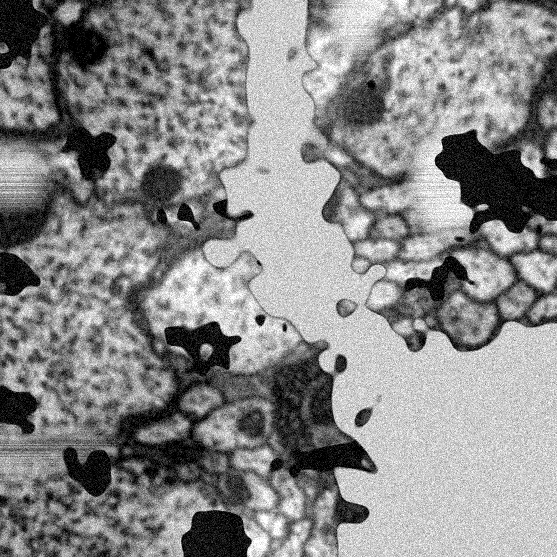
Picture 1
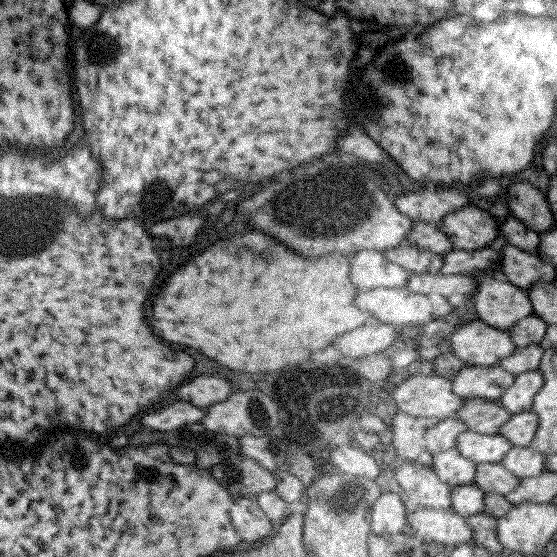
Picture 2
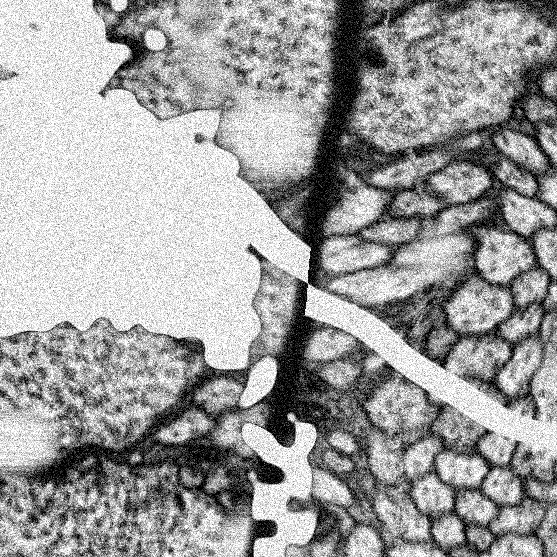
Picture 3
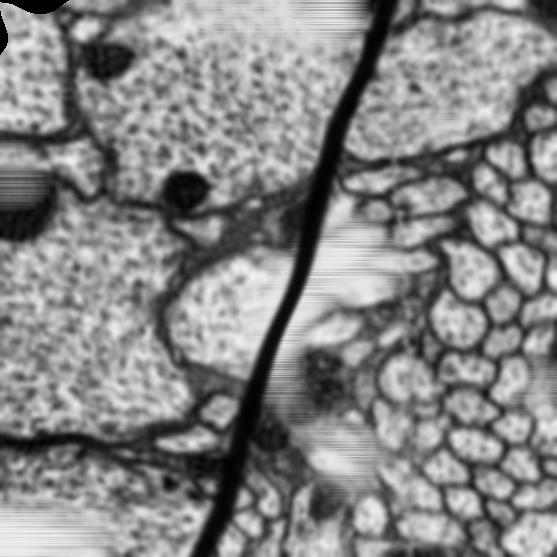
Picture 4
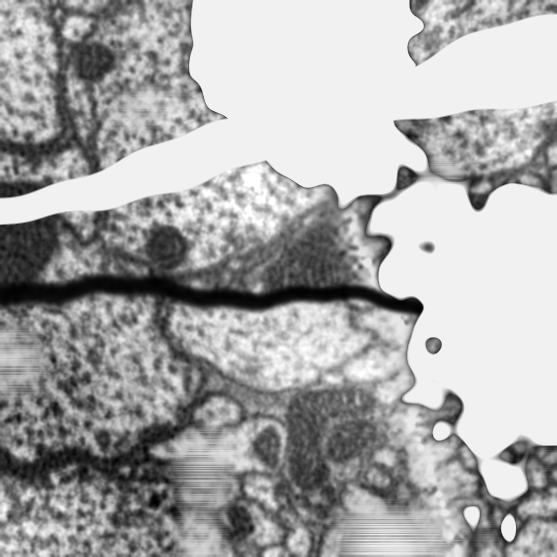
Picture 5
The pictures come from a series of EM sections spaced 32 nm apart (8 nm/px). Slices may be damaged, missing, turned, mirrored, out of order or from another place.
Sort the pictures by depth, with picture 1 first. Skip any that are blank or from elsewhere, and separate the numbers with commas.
1, 4, 5, 3, 2

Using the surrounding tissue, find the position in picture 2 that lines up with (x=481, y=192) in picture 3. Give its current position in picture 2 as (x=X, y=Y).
(x=484, y=242)

